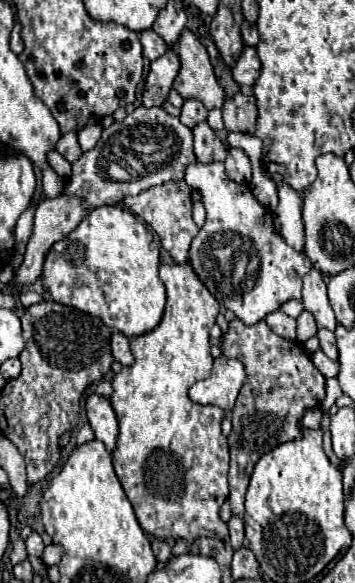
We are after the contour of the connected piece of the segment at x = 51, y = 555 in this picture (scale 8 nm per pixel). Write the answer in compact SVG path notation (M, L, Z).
M51 543L51 545L47 545L45 547L45 551L43 551L43 561L45 561L45 565L47 567L51 567L51 565L57 565L59 563L59 559L61 559L61 549L59 549L59 545L55 545L55 543Z

